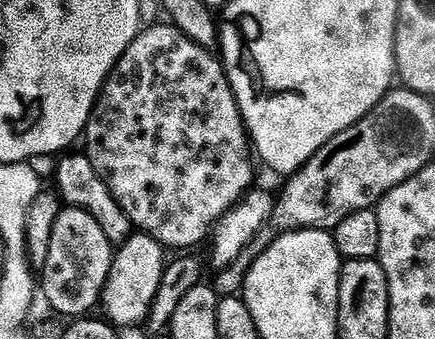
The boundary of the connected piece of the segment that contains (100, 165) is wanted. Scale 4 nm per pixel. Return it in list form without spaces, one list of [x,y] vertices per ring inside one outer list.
[[[154,23],[143,28],[137,39],[128,47],[128,51],[124,51],[124,55],[116,63],[110,76],[106,78],[102,94],[98,96],[90,122],[86,125],[84,152],[86,158],[92,163],[92,167],[96,167],[100,179],[104,179],[108,191],[112,191],[116,203],[120,203],[124,215],[128,215],[128,219],[137,232],[147,233],[167,250],[190,251],[193,250],[190,249],[193,245],[200,244],[205,237],[207,240],[213,234],[218,222],[238,205],[247,193],[251,192],[253,185],[250,184],[254,181],[254,165],[250,162],[252,142],[246,132],[246,124],[242,121],[234,92],[226,78],[226,68],[221,60],[211,50],[200,47],[192,39],[188,39],[188,35],[180,32],[173,23],[162,24]]]

